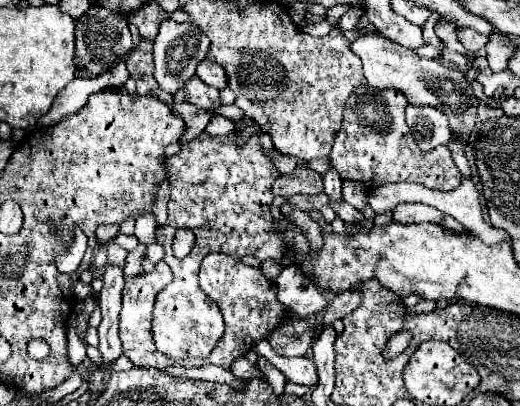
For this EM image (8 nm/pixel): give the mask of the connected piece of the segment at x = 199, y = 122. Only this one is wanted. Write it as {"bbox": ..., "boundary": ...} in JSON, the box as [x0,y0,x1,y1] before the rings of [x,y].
{"bbox":[173,101,213,143],"boundary":[[[187,101],[175,103],[173,109],[185,119],[185,125],[187,125],[187,129],[185,129],[185,133],[183,133],[183,137],[181,137],[179,143],[187,143],[189,139],[199,137],[199,135],[203,133],[203,129],[207,127],[209,119],[213,117],[211,111],[201,111],[201,109],[197,109],[195,105],[191,105],[191,103],[187,103]]]}

